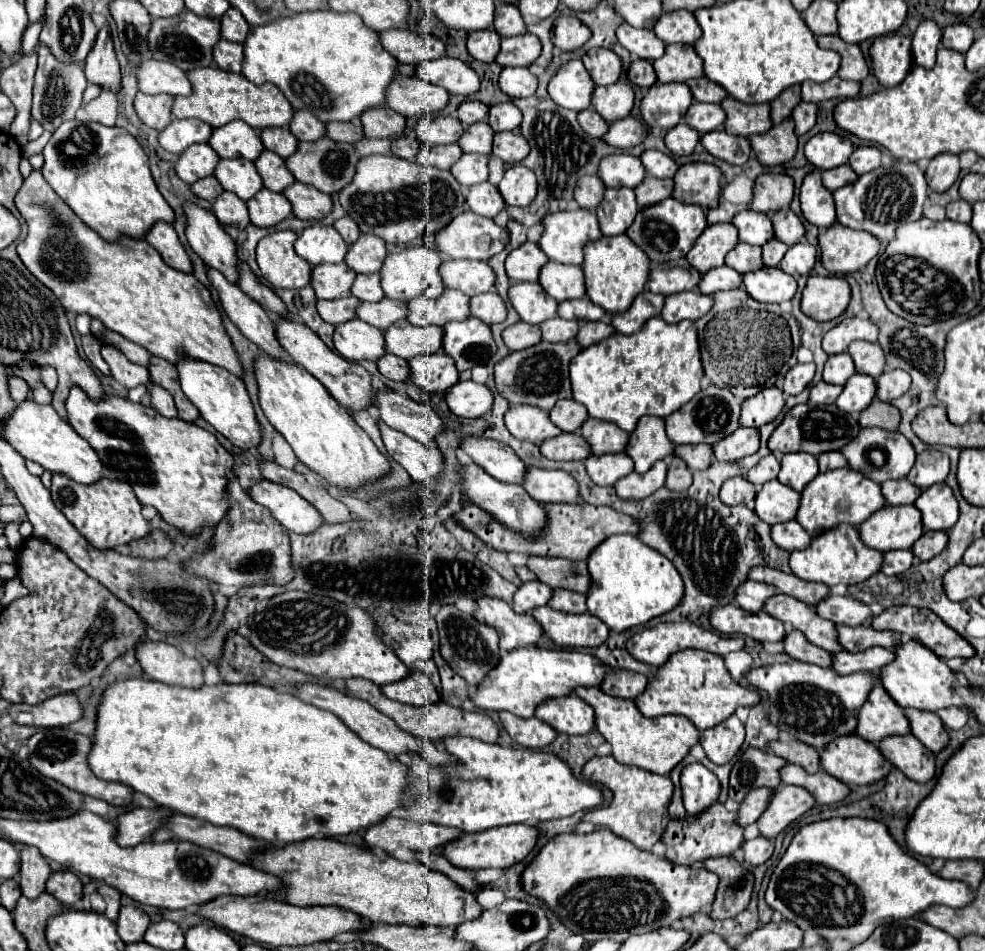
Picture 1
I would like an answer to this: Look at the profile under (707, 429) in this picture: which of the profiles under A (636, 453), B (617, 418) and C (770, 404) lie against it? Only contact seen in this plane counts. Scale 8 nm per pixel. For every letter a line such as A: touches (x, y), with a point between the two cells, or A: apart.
A: touches (667, 435)
B: touches (684, 404)
C: touches (740, 414)

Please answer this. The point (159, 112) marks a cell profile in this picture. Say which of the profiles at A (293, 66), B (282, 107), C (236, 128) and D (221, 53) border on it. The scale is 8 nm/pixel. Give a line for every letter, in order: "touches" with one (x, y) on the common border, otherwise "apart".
A: apart
B: touches (171, 108)
C: apart
D: apart

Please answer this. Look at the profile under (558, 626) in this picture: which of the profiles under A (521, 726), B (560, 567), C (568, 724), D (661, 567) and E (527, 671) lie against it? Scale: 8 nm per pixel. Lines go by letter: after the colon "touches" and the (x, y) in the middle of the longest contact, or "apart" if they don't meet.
A: apart
B: apart
C: apart
D: touches (598, 619)
E: touches (562, 648)

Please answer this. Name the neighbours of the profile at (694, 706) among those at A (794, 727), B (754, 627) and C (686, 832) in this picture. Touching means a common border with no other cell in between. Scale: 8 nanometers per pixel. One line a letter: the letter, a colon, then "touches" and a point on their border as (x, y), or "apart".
A: touches (749, 688)
B: apart
C: apart

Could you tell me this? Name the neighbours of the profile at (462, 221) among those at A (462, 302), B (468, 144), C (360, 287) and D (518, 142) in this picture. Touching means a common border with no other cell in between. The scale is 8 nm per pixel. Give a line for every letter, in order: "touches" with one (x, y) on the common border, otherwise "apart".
A: apart
B: apart
C: apart
D: apart

